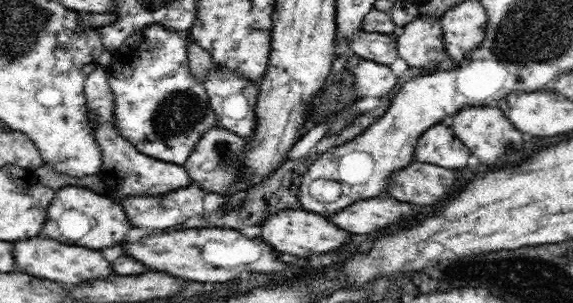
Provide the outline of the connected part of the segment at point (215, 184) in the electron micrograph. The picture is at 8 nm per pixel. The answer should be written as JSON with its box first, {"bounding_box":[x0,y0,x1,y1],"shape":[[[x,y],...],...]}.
{"bounding_box":[184,126,247,195],"shape":[[[221,126],[209,128],[195,144],[195,148],[189,154],[184,167],[192,181],[199,182],[209,192],[227,195],[241,178],[241,152],[243,152],[245,144],[247,144],[247,140],[236,132],[231,132]]]}

